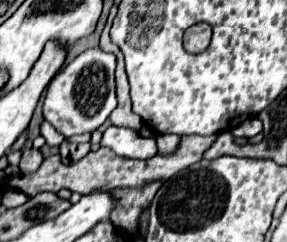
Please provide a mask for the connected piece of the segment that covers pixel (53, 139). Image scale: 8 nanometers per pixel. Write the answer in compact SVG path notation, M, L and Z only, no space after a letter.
M48 121L40 123L40 135L46 139L46 143L48 143L50 147L58 147L58 145L64 141L64 135L60 135Z

